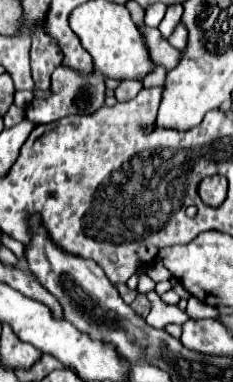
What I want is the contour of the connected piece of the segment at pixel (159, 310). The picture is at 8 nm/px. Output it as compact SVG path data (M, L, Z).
M153 290L147 294L149 302L151 302L151 312L145 318L147 324L155 326L155 328L165 328L167 324L185 324L189 318L189 314L185 310L181 310L179 306L169 306L161 300L161 296Z

